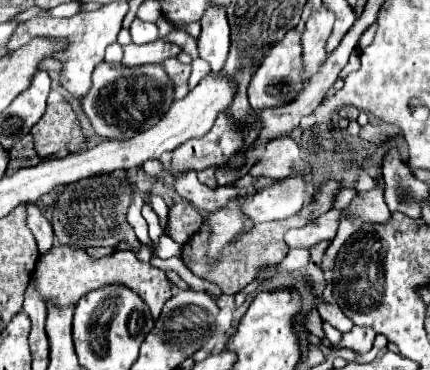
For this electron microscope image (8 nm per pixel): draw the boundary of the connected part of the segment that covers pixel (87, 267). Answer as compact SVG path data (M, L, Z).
M54 246L50 252L46 252L34 270L34 290L40 294L40 298L46 304L54 304L58 308L66 308L70 304L78 304L78 300L100 286L106 284L124 284L142 300L148 304L154 320L160 316L162 306L172 296L172 282L166 278L166 274L148 262L140 262L132 252L114 252L104 258L92 258L86 254L84 248L72 248L72 246Z

